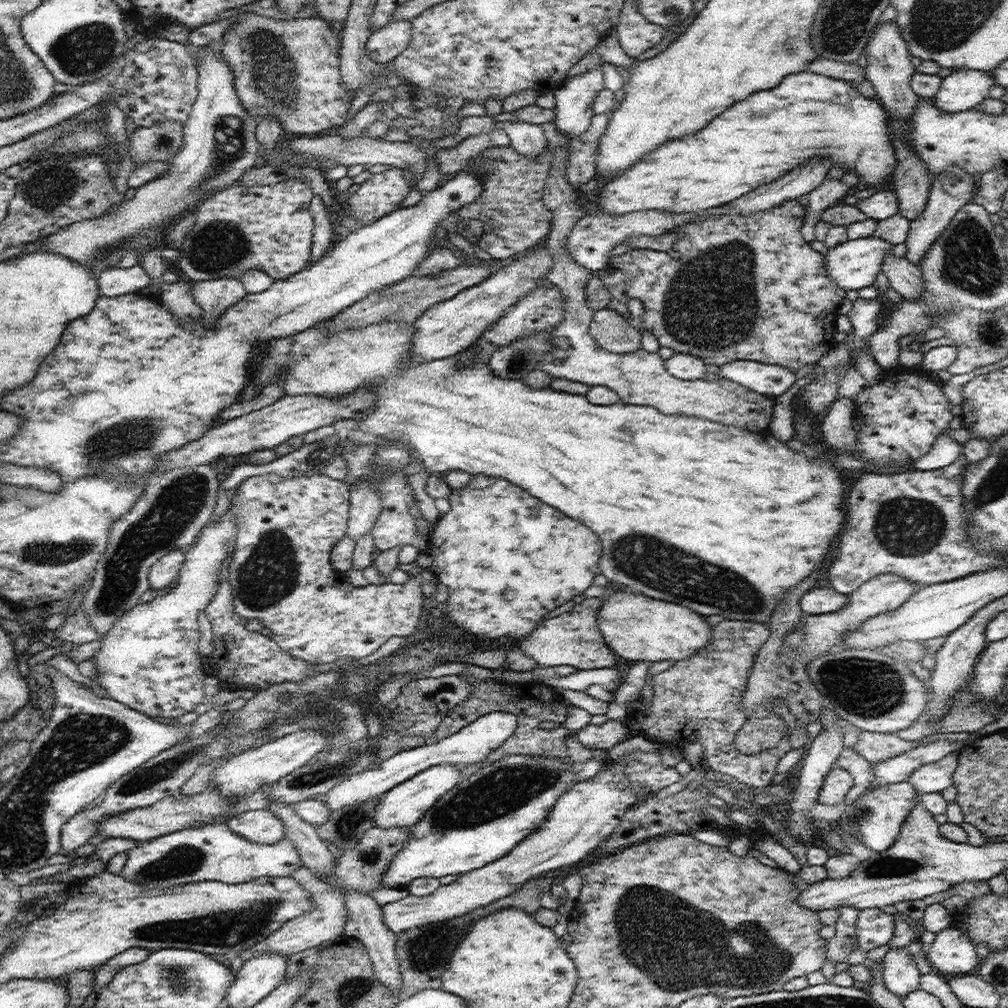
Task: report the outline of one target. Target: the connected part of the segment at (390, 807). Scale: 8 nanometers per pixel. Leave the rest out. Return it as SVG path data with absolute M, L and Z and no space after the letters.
M439 764L428 767L415 774L412 778L401 782L383 794L383 799L377 804L375 826L380 828L410 827L417 822L434 806L434 803L454 788L462 778L461 770L457 765Z

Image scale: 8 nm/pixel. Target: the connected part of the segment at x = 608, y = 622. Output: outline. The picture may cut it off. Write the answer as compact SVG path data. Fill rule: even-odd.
M616 592L605 599L597 614L604 642L626 660L686 660L704 648L713 630L703 614L691 608L644 596L640 593Z

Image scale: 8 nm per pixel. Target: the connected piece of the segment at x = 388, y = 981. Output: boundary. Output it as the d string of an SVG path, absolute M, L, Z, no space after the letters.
M345 890L345 907L347 908L347 921L345 924L344 935L360 941L367 950L368 958L372 962L372 970L376 980L382 985L386 985L390 989L394 998L400 999L402 988L402 974L400 973L398 962L396 959L397 936L386 926L383 917L383 906L378 904L376 900L365 892L357 890Z

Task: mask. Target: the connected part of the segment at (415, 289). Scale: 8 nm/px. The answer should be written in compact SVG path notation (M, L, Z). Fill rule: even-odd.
M518 257L510 258L509 260L495 261L492 270L488 269L488 267L484 267L484 264L471 264L455 267L454 269L446 269L440 271L440 273L435 276L409 276L400 282L390 285L389 288L384 291L372 293L366 298L355 302L352 306L344 308L332 319L329 319L329 324L327 324L326 329L335 333L342 329L355 329L382 321L399 321L412 324L431 306L456 296L459 292L462 292L462 290L478 284L488 275L503 269L506 265L514 261L518 261Z

